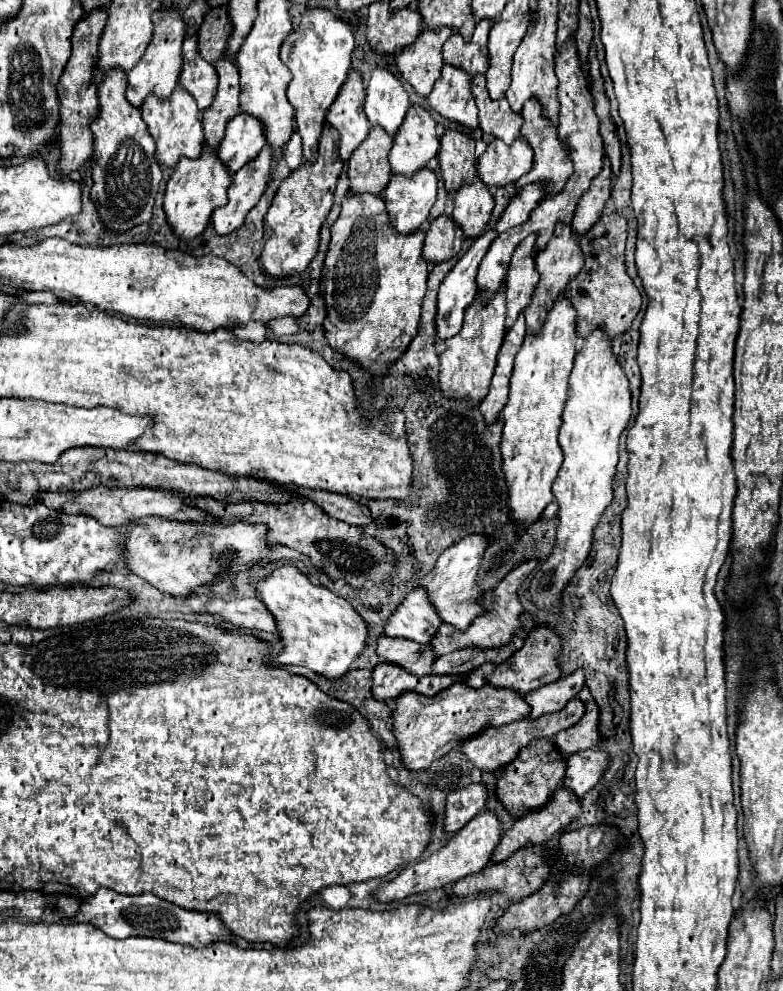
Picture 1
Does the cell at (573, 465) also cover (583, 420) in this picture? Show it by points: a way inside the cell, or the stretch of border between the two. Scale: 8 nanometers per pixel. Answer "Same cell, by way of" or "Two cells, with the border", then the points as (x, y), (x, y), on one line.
Same cell, by way of (584, 443)

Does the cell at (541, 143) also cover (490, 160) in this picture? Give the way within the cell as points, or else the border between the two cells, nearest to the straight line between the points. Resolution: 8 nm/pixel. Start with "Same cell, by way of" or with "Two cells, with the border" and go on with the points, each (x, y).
Two cells, with the border (515, 183), (522, 176), (528, 174), (531, 167), (533, 167), (533, 150), (530, 145), (527, 145), (527, 140), (522, 138), (521, 135)

